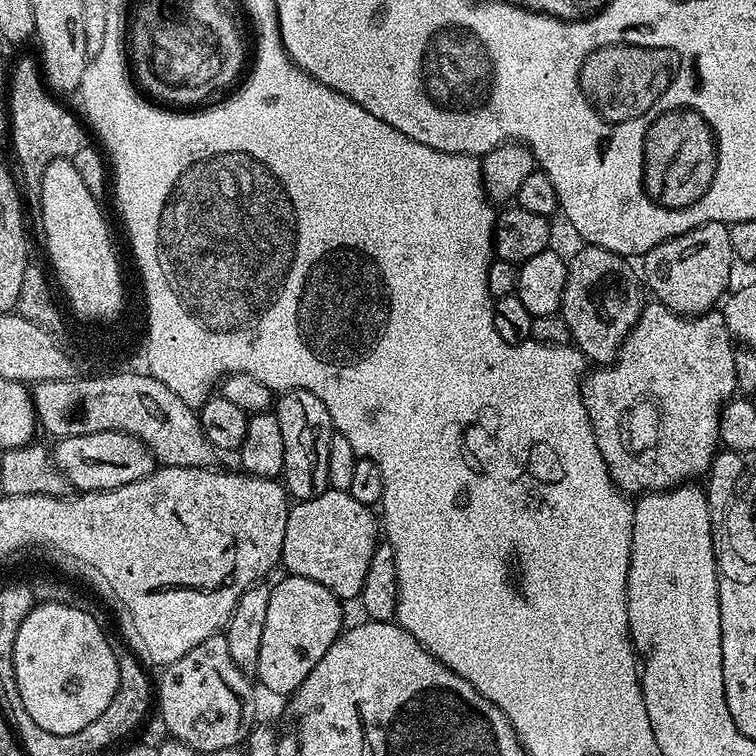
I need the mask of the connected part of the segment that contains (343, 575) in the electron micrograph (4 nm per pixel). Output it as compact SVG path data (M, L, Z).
M329 490L323 492L318 498L313 500L302 500L296 503L293 503L288 510L288 517L286 518L286 538L282 542L282 554L280 559L282 561L283 567L288 567L287 571L293 576L301 576L302 578L310 578L314 582L318 582L322 586L326 586L326 590L330 590L336 595L342 602L349 602L348 600L355 601L360 595L362 586L366 582L366 570L370 570L370 558L374 558L374 550L378 543L378 537L376 537L376 532L378 536L378 516L376 516L371 507L362 502L355 500L352 495L348 492L338 492L335 490Z

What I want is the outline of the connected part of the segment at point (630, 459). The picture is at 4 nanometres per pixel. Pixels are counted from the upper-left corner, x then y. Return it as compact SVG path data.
M659 302L645 303L644 309L640 311L638 322L630 330L625 338L624 345L616 359L607 367L600 366L589 371L583 377L580 393L582 402L586 406L586 414L590 418L590 426L594 430L594 438L598 442L598 450L608 467L610 478L615 482L616 487L625 494L647 494L650 492L663 492L675 488L677 484L695 481L696 476L703 477L708 469L712 467L712 460L716 457L720 443L720 412L724 405L737 395L736 367L734 366L734 340L728 330L728 323L724 320L724 313L720 310L703 312L701 316L679 316L676 312L670 311L665 304Z

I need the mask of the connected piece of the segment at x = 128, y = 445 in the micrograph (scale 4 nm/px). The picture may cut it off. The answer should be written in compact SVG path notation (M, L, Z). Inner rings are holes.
M99 432L66 436L55 441L54 459L62 474L80 492L105 492L126 486L154 471L152 451L138 438L125 432Z

